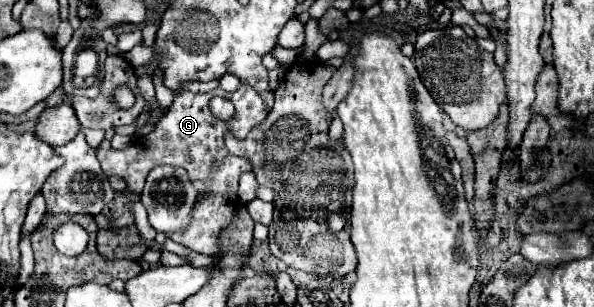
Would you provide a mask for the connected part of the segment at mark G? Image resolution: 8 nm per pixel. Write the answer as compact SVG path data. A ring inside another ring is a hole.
M240 85L240 89L234 93L228 93L220 87L210 93L202 93L202 95L182 91L182 93L174 95L172 107L156 123L156 129L148 137L142 137L132 147L122 149L122 151L114 151L114 149L98 151L98 161L102 165L102 171L108 177L110 175L122 177L130 189L142 189L146 175L156 165L174 165L174 167L186 169L190 181L194 183L194 187L202 199L198 199L198 203L194 207L194 219L192 219L190 227L186 227L186 231L182 231L182 235L168 235L168 239L172 239L184 247L190 247L192 251L198 251L202 255L214 255L218 251L220 231L232 221L232 215L238 205L240 173L252 169L248 159L234 157L226 151L224 133L228 129L232 129L236 139L246 139L250 129L260 125L266 115L268 113L264 109L264 101L248 85ZM214 95L232 99L232 103L236 105L236 115L230 121L220 121L210 113L208 101Z

